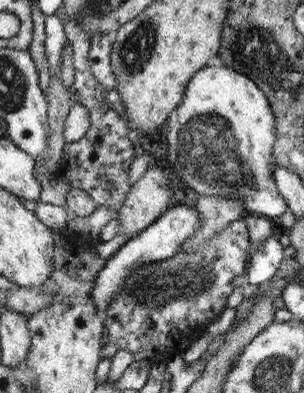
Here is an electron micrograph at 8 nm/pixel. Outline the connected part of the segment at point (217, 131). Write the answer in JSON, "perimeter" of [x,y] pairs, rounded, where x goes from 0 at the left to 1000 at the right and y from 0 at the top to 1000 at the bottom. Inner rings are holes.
{"perimeter":[[[717,155],[678,168],[648,183],[625,206],[625,226],[612,226],[609,252],[576,288],[572,303],[556,316],[546,364],[566,445],[579,440],[605,461],[605,471],[645,486],[658,499],[711,496],[714,501],[760,501],[786,506],[803,537],[819,547],[914,552],[947,539],[947,514],[924,499],[898,450],[905,433],[895,405],[895,374],[911,359],[911,305],[895,293],[885,252],[849,221],[829,198],[789,181],[757,176],[757,168]]]}

